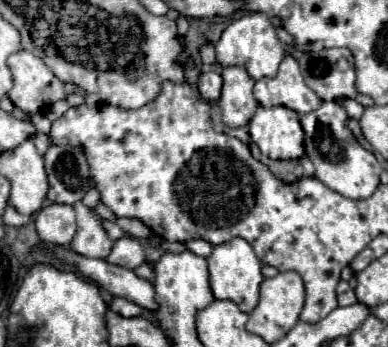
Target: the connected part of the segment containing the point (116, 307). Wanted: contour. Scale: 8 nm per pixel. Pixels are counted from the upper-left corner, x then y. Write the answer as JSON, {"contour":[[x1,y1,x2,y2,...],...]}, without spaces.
{"contour":[[118,296,112,298,110,308,112,308,116,314,126,316,126,318,130,318,130,316,140,316,140,312,142,312,142,308,140,308,138,304,134,304,134,302,126,300,126,298,118,298]]}

